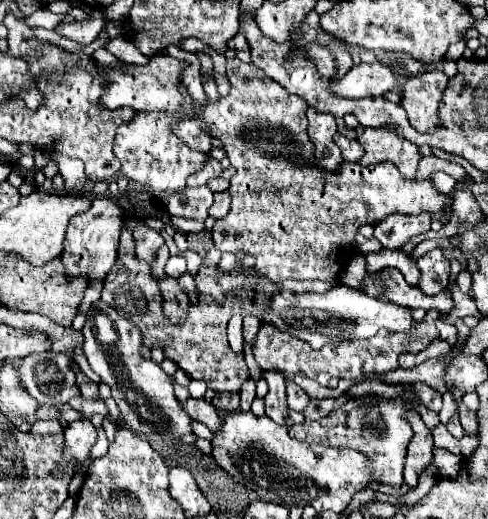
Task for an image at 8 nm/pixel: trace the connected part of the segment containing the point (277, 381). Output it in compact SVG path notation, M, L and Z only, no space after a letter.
M271 372L263 374L269 384L269 394L265 396L265 414L279 426L287 424L287 400L285 400L285 378L283 374Z

